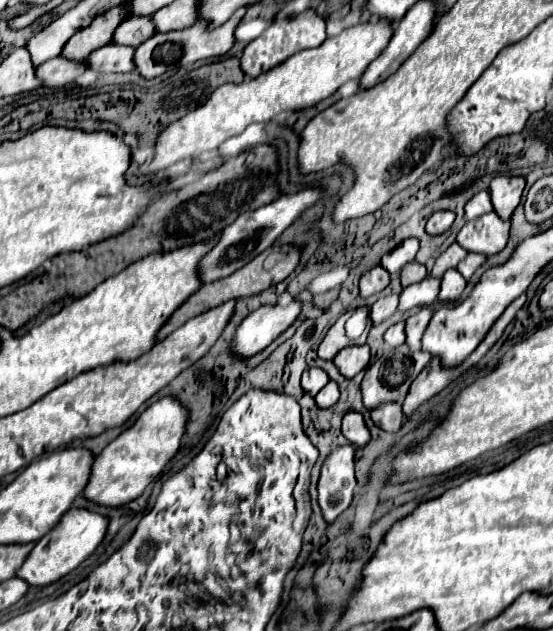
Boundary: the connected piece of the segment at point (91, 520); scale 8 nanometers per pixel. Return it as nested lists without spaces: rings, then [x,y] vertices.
[[[70,509],[68,513],[62,515],[58,525],[36,543],[36,547],[32,549],[32,553],[28,555],[28,559],[24,561],[24,565],[16,575],[28,581],[30,585],[40,587],[58,581],[60,577],[74,571],[84,559],[88,559],[98,549],[98,545],[104,541],[108,533],[108,525],[110,519],[100,513],[94,513],[90,509]]]

